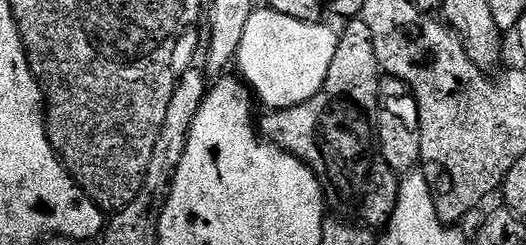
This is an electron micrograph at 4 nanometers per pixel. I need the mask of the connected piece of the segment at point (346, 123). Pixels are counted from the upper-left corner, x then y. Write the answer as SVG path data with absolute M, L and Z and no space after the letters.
M357 17L347 20L343 26L344 32L341 30L338 35L334 61L330 64L330 71L320 91L312 99L292 108L269 110L268 116L262 121L259 120L258 131L272 146L281 147L289 155L311 167L329 208L345 207L353 215L353 220L369 229L380 229L394 213L400 192L400 179L396 172L390 169L390 165L386 165L376 137L376 114L382 72L378 57L374 53L374 37L370 37L370 25L366 25L363 17Z

